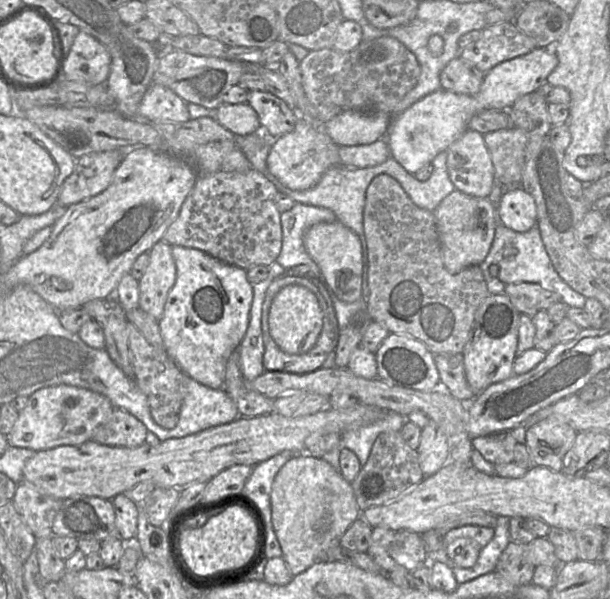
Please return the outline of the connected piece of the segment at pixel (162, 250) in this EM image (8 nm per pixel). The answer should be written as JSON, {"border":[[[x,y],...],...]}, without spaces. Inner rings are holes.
{"border":[[[164,241],[157,242],[148,252],[149,263],[139,281],[139,309],[156,320],[163,316],[167,296],[176,281],[176,265],[172,248]]]}

